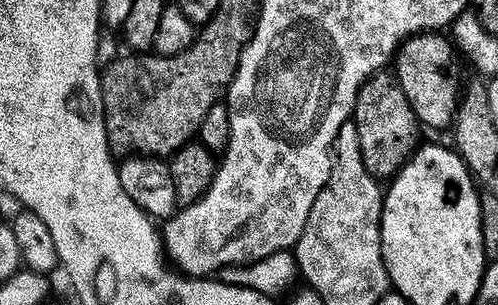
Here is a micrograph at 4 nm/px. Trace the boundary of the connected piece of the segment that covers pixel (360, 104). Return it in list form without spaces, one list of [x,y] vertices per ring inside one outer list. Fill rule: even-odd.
[[[380,70],[362,84],[355,99],[351,122],[357,130],[365,170],[375,179],[392,178],[418,147],[421,125],[413,114],[404,91],[388,71]]]

